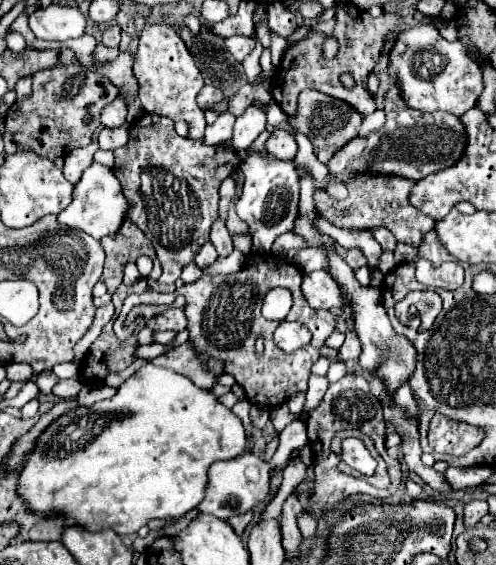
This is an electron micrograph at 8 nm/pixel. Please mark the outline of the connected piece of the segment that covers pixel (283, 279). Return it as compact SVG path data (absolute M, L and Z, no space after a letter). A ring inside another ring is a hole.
M254 254L248 264L236 274L204 276L202 280L186 284L178 290L186 296L184 310L188 316L190 340L200 352L216 356L224 362L224 372L236 378L236 382L246 390L246 398L252 404L258 402L262 406L272 408L286 402L292 394L304 392L308 386L310 368L320 358L320 348L334 332L334 316L328 310L312 310L300 290L300 282L302 272L288 260L282 260L280 266L274 266L274 256ZM276 286L288 288L294 296L294 306L286 320L298 320L312 332L312 344L294 354L282 354L278 348L274 348L272 334L278 322L266 320L260 314L260 306L266 292ZM258 332L262 332L266 340L262 356L258 356L254 350L254 334Z

